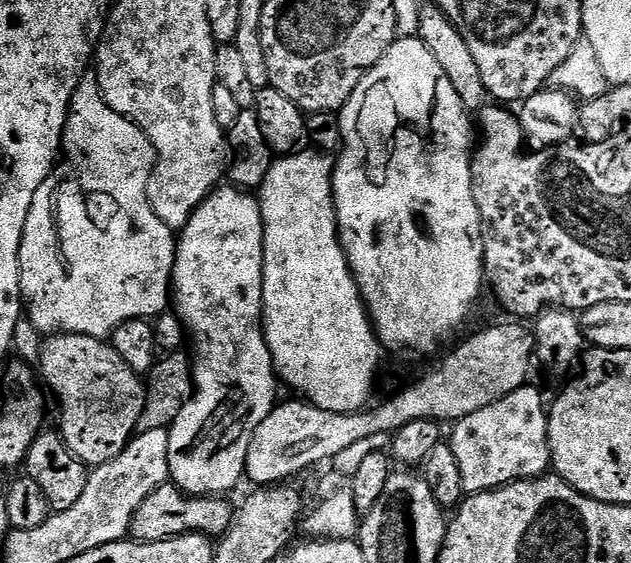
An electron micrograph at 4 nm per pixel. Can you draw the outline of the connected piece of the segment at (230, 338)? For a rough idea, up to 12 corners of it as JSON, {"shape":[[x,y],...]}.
{"shape":[[219,186],[176,240],[192,399],[172,480],[230,494],[278,405],[266,222]]}

